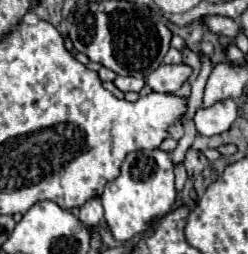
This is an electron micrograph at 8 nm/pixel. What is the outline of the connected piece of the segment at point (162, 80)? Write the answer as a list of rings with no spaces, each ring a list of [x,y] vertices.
[[[184,62],[180,64],[160,64],[150,76],[148,76],[148,86],[154,92],[176,92],[192,74],[192,68]]]

